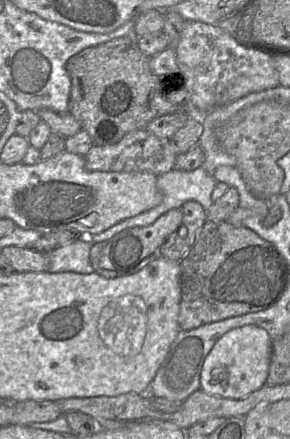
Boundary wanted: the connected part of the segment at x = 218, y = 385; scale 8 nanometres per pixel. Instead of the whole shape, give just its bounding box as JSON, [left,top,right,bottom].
[201,325,272,398]

